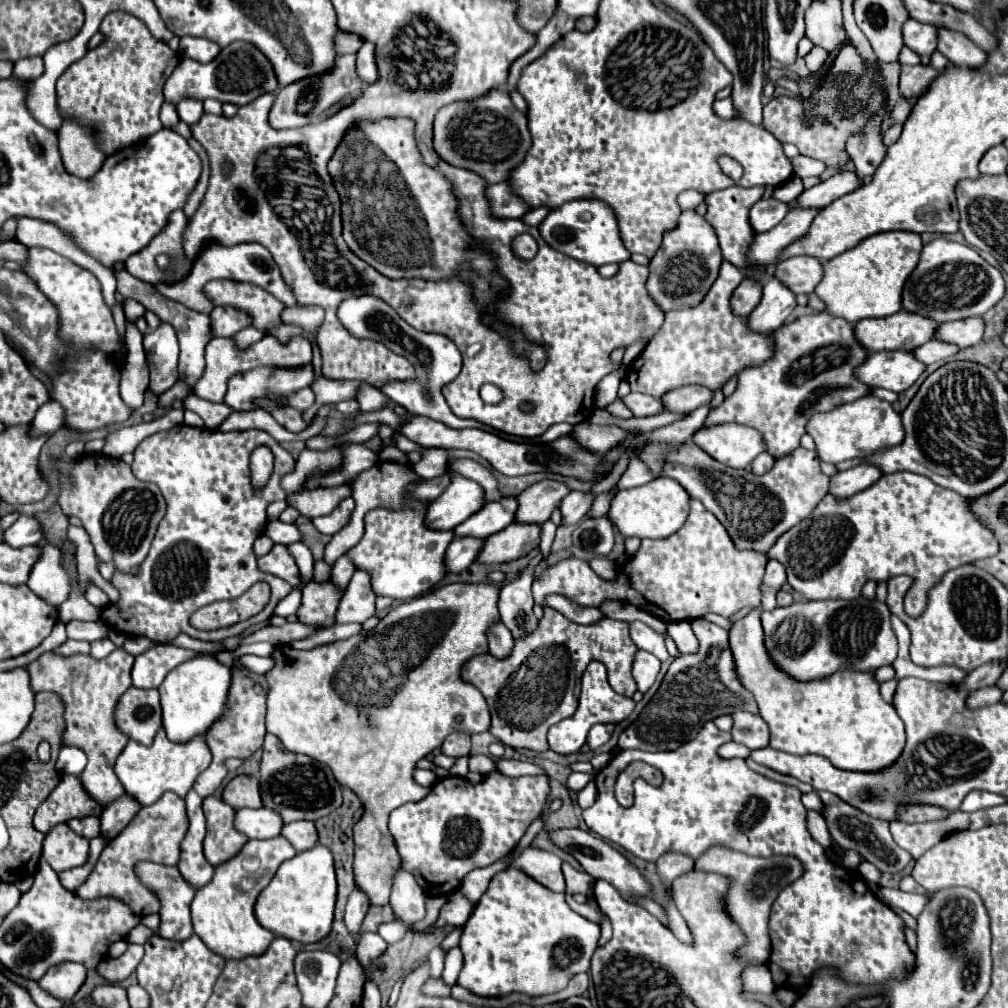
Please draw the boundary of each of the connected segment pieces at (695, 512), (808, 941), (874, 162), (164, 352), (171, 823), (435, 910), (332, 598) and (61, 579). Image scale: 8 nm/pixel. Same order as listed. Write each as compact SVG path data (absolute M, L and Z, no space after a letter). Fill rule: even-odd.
M689 499L691 511L687 517L687 523L675 533L665 539L643 539L639 551L635 557L631 557L619 571L615 581L603 581L593 573L589 563L581 559L565 559L557 565L549 567L535 583L533 583L533 597L537 605L545 605L543 599L549 593L561 593L581 605L599 607L605 599L619 599L629 601L631 605L657 615L663 621L685 621L691 617L703 617L705 613L717 613L723 617L731 617L743 607L759 607L761 605L761 585L765 575L765 563L767 557L757 551L737 551L731 537L727 535L725 527L719 523L719 519L709 513L701 501Z
M707 721L707 723L703 725L703 729L699 731L699 735L697 735L693 741L685 743L683 747L679 747L679 749L675 749L675 751L665 751L665 753L621 751L621 753L617 753L617 755L609 761L609 765L603 767L603 769L595 775L595 783L597 783L597 789L599 789L599 797L597 797L597 801L595 801L589 809L583 811L583 819L585 819L587 827L589 827L593 833L597 833L599 837L609 839L609 841L621 845L623 849L627 849L629 853L633 853L635 857L641 857L641 859L647 859L647 861L655 861L655 859L659 859L659 855L669 853L669 851L683 853L683 855L691 857L693 861L697 861L699 855L703 855L703 851L707 851L707 847L711 847L711 845L727 845L727 847L733 847L735 851L741 851L741 853L747 853L747 855L757 855L757 857L768 857L768 855L793 855L793 857L797 857L797 859L803 863L803 875L801 875L795 883L787 885L787 887L779 893L779 897L775 899L775 903L773 903L773 907L771 907L771 919L769 919L771 957L769 957L769 961L767 961L767 967L769 967L769 971L771 971L771 975L773 975L773 983L775 983L777 987L783 987L783 985L787 985L787 987L791 987L791 989L795 989L795 987L797 987L797 989L809 987L813 975L815 975L819 969L825 969L825 967L833 967L833 969L837 971L839 979L843 979L847 985L881 985L881 983L887 983L887 981L905 981L905 979L909 979L909 971L915 969L915 955L913 955L913 951L909 949L909 945L907 945L907 941L905 941L905 923L903 923L903 919L901 919L891 907L887 907L881 899L877 899L877 897L873 895L873 891L871 891L871 889L867 887L867 883L861 879L859 871L847 869L847 867L843 867L843 865L835 865L835 863L827 857L825 849L823 849L819 843L815 843L815 839L811 839L811 833L807 831L807 809L805 809L803 803L801 803L801 791L795 789L795 787L783 785L783 783L775 783L775 781L771 781L771 779L767 779L767 777L751 771L751 769L745 765L745 759L723 759L723 757L717 753L717 749L719 749L719 745L723 745L723 743L727 743L727 741L731 741L731 733L723 733L723 731L719 731L719 729L713 725L713 721ZM635 759L641 759L641 761L645 761L645 763L659 763L659 771L663 773L665 779L663 779L663 785L654 787L643 781L643 779L638 778L634 782L634 805L631 805L631 807L621 807L621 805L617 803L615 795L613 795L613 785L615 785L617 775L619 775L631 761L635 761Z
M875 117L871 123L867 123L863 133L851 135L847 141L847 153L855 163L855 173L859 175L859 181L863 181L867 175L873 175L885 157L887 149L881 141L879 127L881 119Z
M161 323L157 331L143 335L143 347L147 355L147 367L151 373L149 389L157 395L167 391L179 379L179 344L173 327Z
M165 793L159 801L155 801L149 807L141 807L141 811L131 819L131 823L105 845L105 849L99 855L99 861L87 881L77 889L77 895L81 899L93 901L101 897L113 897L123 903L127 903L135 915L143 917L149 913L159 911L159 899L139 883L139 879L133 873L133 865L137 861L155 861L165 865L177 865L179 863L179 851L181 841L187 831L187 815L185 815L185 801L177 797L175 793Z
M429 895L427 897L427 915L425 919L421 919L419 923L415 923L415 931L421 931L423 927L429 927L429 923L437 921L437 915L439 915L439 909L445 905L447 897L439 897L439 895Z
M307 583L303 589L303 603L297 611L301 623L329 627L335 621L335 611L341 599L339 589L333 583Z
M53 545L41 547L39 559L35 561L27 587L35 591L43 601L59 607L69 595L69 579L61 567L61 553Z

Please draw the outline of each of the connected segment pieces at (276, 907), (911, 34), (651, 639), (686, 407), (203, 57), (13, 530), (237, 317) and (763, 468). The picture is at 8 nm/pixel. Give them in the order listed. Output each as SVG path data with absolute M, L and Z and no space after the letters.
M315 845L313 849L297 853L293 859L281 863L271 883L257 897L255 917L265 929L279 937L287 937L295 943L317 943L331 931L335 893L333 855L327 847Z
M909 19L903 25L903 39L909 49L921 55L921 65L929 65L929 57L937 49L937 29L933 25Z
M633 621L631 623L631 639L635 641L635 645L639 649L645 649L645 651L653 651L659 661L667 661L669 659L669 653L665 649L665 641L661 635L657 635L651 627L647 627L645 623L641 621Z
M677 387L675 391L667 391L661 403L671 413L687 413L703 403L709 403L711 397L713 391L709 391L707 387Z
M193 37L180 38L179 53L183 57L208 63L219 55L219 51L221 51L221 47L217 43L211 43L205 39L193 39Z
M21 515L9 529L3 531L3 543L11 547L35 545L41 539L41 525L33 517Z
M215 307L209 317L211 317L211 329L213 331L229 331L225 335L215 333L213 337L231 337L231 335L235 335L237 331L241 331L243 327L247 327L251 323L251 319L247 319L245 313L233 309L233 307Z
M761 453L755 461L753 461L753 473L755 475L765 475L771 467L773 467L773 463L775 463L775 457L773 455L769 455L769 453Z

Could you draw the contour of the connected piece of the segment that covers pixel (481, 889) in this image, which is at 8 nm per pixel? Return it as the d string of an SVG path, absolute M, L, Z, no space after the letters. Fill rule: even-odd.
M505 855L503 859L495 861L495 863L489 865L489 867L473 869L473 871L471 871L469 875L465 875L465 879L461 881L461 887L459 887L461 893L463 893L465 897L469 897L473 903L477 903L477 901L479 901L479 895L485 893L485 889L487 889L487 885L489 885L489 879L491 879L495 873L507 869L509 865L511 865L511 859L509 859L509 855Z

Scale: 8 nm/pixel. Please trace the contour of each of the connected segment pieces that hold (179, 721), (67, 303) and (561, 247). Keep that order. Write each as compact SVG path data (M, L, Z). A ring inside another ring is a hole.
M197 655L175 667L161 683L161 707L163 729L173 743L187 743L193 737L203 737L225 711L227 695L231 687L231 669L221 665L215 657Z
M29 249L29 263L25 273L37 283L37 287L57 305L61 315L61 335L79 343L79 347L99 347L113 355L119 351L119 337L113 323L111 309L105 305L99 281L87 269L75 265L67 257L57 255L51 249Z
M581 199L575 203L565 203L563 207L551 211L545 217L545 221L539 225L539 233L545 239L545 243L555 251L573 257L577 261L591 263L595 267L607 263L623 263L631 257L631 253L623 247L623 241L619 237L615 213L603 201Z

